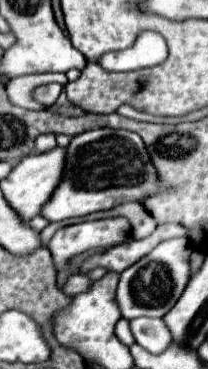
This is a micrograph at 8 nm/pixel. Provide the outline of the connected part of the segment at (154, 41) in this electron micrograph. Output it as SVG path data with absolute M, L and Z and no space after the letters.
M140 32L134 46L120 52L108 52L100 56L100 66L104 70L140 70L146 66L156 66L168 58L166 40L156 32Z

